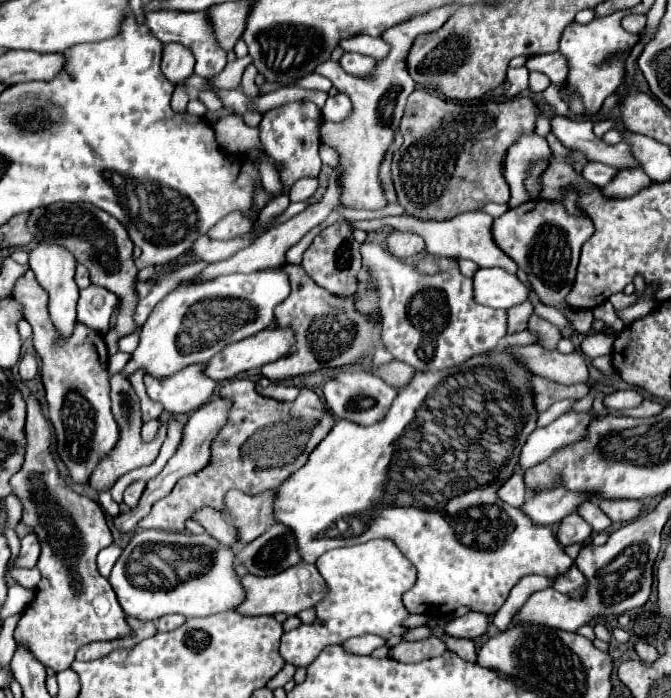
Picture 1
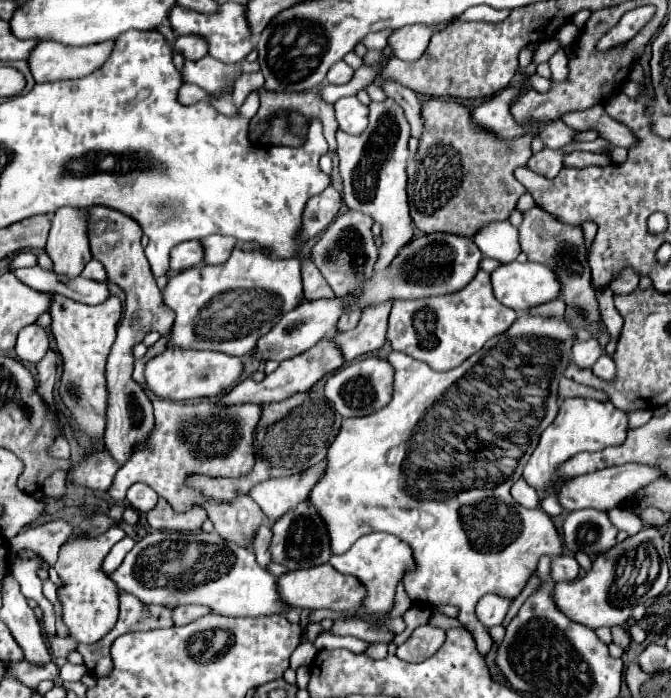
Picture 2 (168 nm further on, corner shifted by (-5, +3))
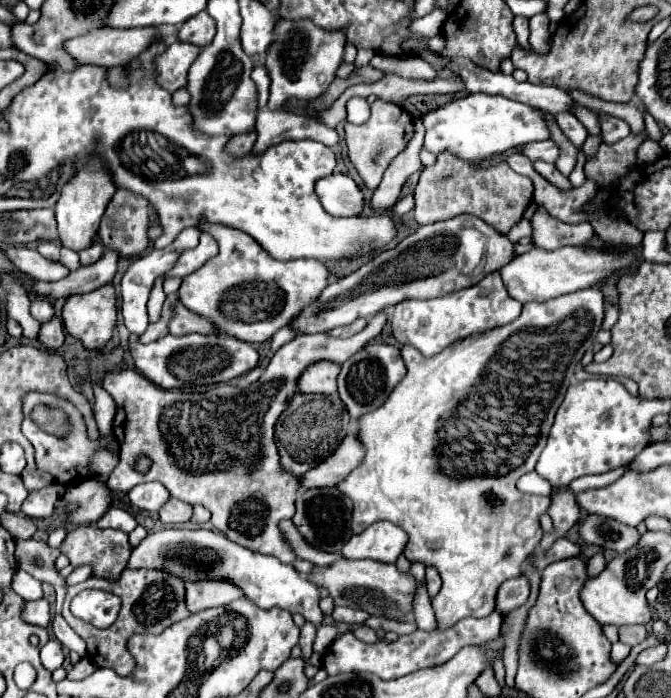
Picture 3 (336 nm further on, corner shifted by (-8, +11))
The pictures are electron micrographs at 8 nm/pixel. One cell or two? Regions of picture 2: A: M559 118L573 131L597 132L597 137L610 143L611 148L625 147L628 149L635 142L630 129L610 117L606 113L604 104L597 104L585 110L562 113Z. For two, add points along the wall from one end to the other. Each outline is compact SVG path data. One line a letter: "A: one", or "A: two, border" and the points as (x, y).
A: one

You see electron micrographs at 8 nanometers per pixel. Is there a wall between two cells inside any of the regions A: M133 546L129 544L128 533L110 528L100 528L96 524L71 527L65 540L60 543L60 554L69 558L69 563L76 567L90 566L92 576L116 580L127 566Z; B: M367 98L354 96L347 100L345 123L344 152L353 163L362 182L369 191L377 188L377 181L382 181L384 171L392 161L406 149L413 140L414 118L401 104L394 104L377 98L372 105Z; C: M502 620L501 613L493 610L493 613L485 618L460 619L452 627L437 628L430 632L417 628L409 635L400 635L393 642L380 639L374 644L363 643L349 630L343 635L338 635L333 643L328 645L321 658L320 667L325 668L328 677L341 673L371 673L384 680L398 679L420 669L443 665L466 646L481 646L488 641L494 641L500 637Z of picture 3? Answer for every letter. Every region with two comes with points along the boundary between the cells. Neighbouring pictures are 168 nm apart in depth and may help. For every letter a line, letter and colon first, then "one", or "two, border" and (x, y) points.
A: one
B: two, border (370, 105), (369, 115), (360, 125), (347, 122)
C: one

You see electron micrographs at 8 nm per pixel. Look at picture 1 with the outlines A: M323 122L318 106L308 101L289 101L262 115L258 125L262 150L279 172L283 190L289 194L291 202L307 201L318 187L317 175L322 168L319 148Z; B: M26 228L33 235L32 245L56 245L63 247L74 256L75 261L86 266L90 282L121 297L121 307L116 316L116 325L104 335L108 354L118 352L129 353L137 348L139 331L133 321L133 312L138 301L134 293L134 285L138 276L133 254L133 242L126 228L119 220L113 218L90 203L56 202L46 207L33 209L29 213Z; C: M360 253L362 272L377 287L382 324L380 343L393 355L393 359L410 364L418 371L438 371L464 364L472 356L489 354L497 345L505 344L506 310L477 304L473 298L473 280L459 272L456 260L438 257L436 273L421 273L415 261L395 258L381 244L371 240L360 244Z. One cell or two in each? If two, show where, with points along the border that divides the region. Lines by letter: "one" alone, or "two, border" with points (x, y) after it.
A: two, border (316, 177), (301, 177), (288, 192)
B: two, border (136, 330), (122, 335), (116, 341), (115, 346), (118, 351)
C: one

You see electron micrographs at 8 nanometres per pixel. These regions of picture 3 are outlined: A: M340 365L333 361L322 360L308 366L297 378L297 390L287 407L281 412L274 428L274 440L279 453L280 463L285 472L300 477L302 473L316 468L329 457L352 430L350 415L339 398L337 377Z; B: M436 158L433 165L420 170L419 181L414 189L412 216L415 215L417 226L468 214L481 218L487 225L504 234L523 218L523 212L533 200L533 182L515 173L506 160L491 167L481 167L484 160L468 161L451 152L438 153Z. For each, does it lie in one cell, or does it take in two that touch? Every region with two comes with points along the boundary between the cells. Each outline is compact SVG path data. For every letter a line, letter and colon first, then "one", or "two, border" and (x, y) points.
A: two, border (298, 392), (323, 394), (336, 392)
B: one

